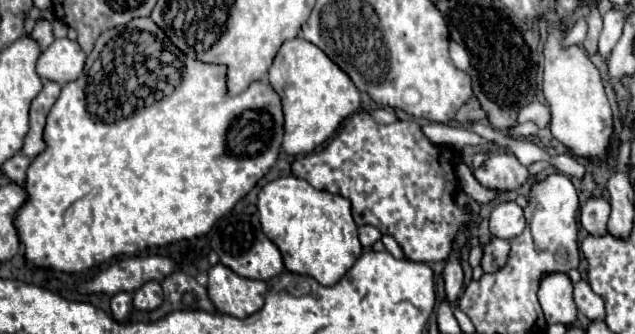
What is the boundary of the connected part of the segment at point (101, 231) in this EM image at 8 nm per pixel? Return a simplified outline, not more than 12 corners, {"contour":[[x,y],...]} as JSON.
{"contour":[[98,36],[16,214],[28,266],[204,236],[276,164],[268,82]]}

